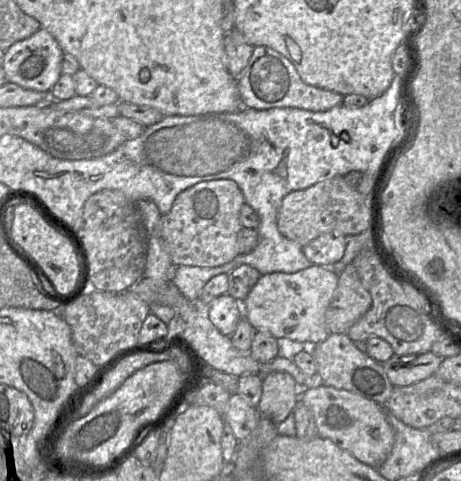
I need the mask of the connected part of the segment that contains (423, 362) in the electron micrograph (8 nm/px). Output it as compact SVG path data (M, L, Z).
M429 351L418 356L393 355L380 364L394 387L404 387L434 375L443 359Z

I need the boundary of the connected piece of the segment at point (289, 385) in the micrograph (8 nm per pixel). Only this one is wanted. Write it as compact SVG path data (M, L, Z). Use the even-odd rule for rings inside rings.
M271 372L262 377L262 396L257 406L260 415L275 424L294 411L299 399L299 386L286 372Z

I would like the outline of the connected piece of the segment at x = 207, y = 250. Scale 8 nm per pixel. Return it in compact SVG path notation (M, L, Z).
M230 179L199 182L179 193L171 210L162 215L161 235L172 264L176 266L218 267L233 260L238 253L237 238L242 229L240 209L245 203L237 183Z

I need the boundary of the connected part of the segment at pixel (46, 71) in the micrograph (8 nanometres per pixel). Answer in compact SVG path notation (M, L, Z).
M43 27L30 37L11 45L4 55L3 64L8 82L40 92L50 92L62 74L64 51L56 39Z

